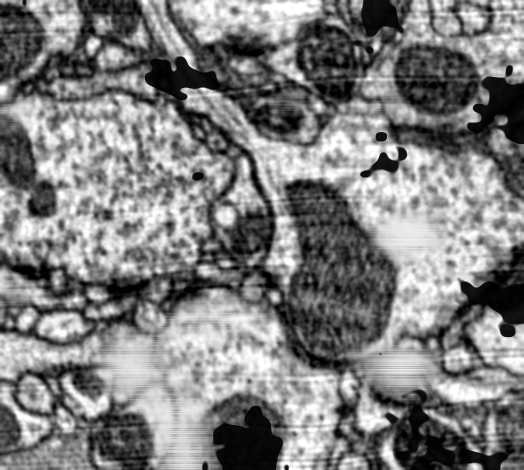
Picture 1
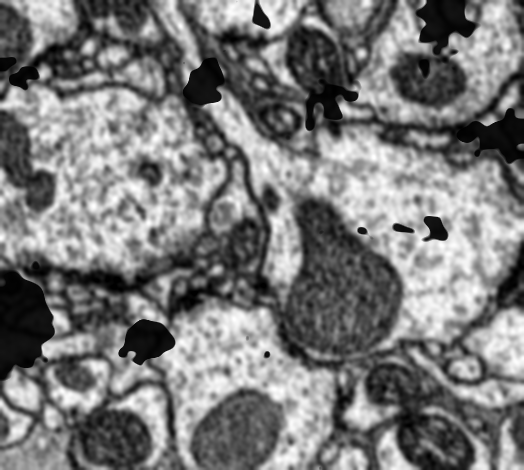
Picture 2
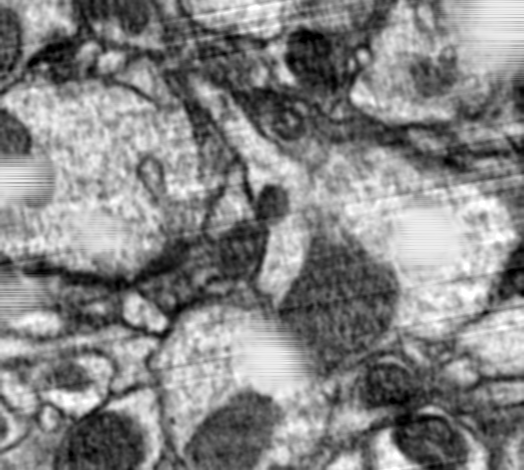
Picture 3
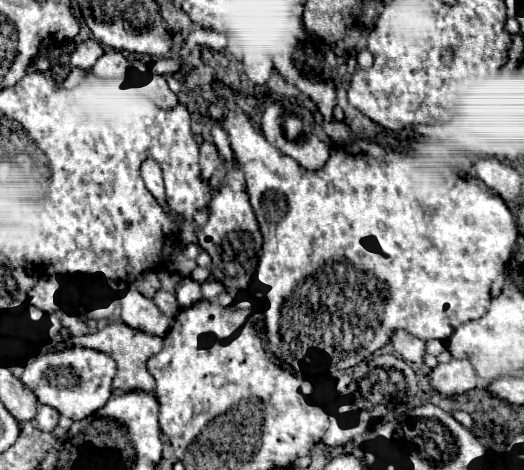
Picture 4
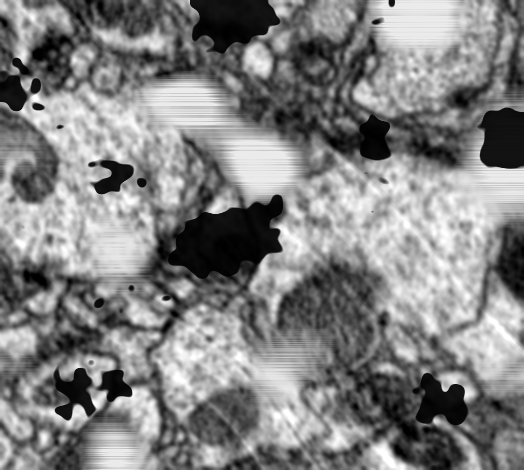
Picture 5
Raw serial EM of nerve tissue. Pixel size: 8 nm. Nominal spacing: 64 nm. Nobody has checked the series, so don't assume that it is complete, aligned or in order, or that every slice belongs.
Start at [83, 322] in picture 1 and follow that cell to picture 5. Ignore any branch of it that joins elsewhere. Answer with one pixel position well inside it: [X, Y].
[16, 345]

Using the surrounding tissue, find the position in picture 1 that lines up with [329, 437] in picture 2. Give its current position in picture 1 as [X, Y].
[329, 451]

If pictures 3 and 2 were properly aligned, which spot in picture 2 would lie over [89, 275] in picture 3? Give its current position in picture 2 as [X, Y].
[89, 275]

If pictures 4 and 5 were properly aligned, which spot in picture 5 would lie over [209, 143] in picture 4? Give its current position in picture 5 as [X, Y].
[200, 151]

